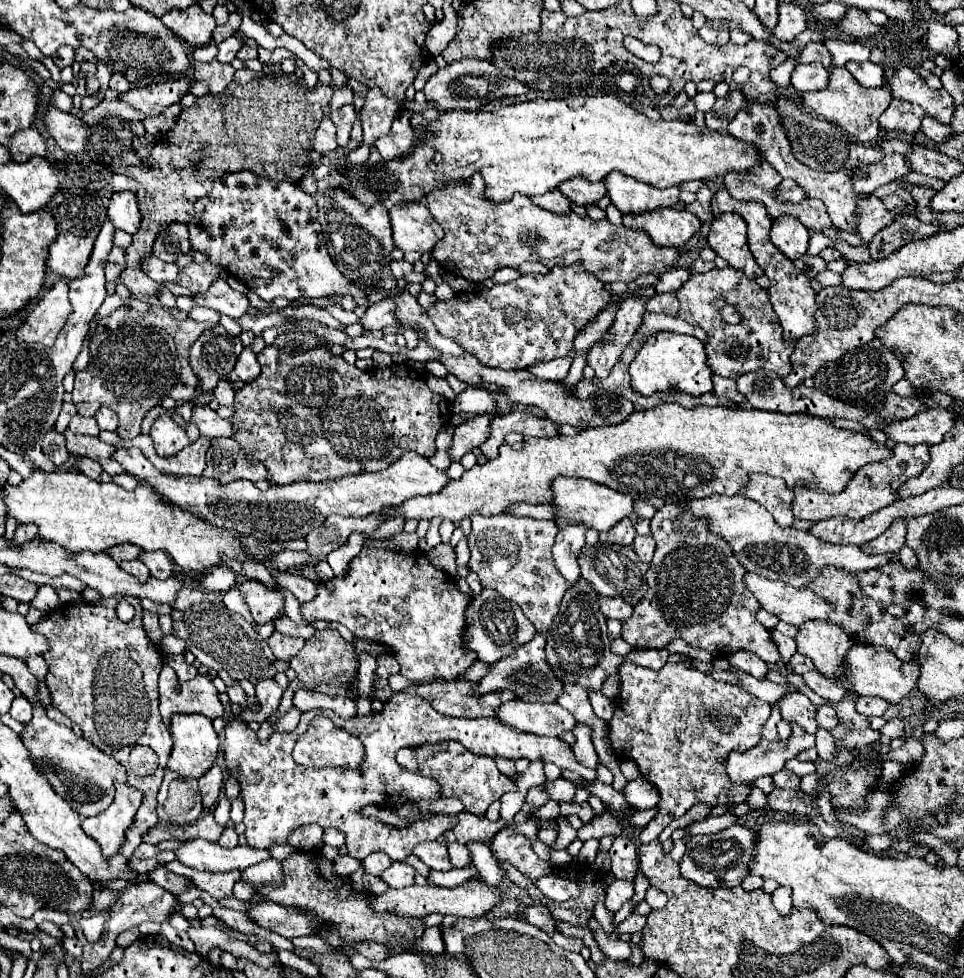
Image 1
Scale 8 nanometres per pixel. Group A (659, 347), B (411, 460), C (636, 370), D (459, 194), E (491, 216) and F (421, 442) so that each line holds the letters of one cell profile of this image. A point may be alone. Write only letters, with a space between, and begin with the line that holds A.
A C
B
D E
F

